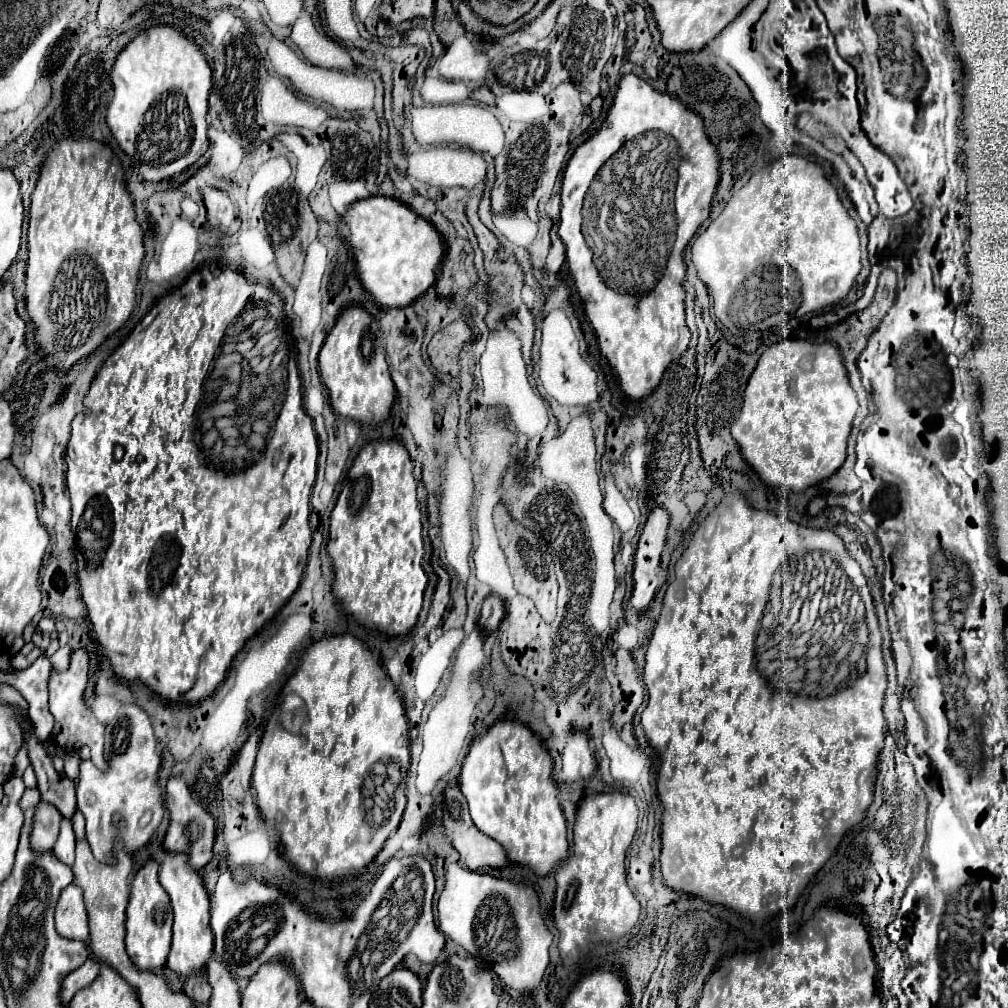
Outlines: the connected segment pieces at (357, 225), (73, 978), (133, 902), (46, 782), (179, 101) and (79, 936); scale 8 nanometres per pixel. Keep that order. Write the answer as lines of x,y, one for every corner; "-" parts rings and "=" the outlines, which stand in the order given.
387,196
357,200
345,212
349,246
353,248
361,284
381,306
409,306
437,280
445,246
437,228
417,216
409,206
=
91,958
77,970
73,970
61,984
61,992
59,992
59,998
61,998
61,1004
67,1006
73,998
73,994
85,986
89,986
99,974
99,966
97,962
93,962
=
149,860
133,878
131,882
131,894
129,894
129,906
127,906
127,952
133,964
139,970
157,970
163,968
171,950
171,930
173,930
173,908
169,902
169,894
159,884
159,864
155,860
=
31,728
27,730
27,742
29,742
29,758
37,774
37,782
39,782
37,788
41,792
41,798
53,802
53,806
57,806
57,810
61,810
61,814
71,820
77,812
73,780
57,774
51,758
47,756
47,744
45,742
39,744
37,738
33,738
=
153,26
131,40
111,68
113,98
107,124
119,148
149,182
171,178
195,164
209,148
207,98
211,68
201,48
171,26
=
69,884
61,892
57,906
55,906
55,926
57,926
57,932
61,936
87,942
89,922
87,922
83,892
79,886

